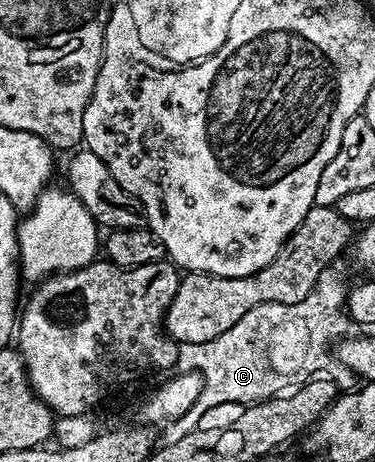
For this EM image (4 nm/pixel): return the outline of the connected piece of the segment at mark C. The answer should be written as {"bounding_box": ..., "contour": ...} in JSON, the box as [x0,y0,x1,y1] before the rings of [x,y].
{"bounding_box":[161,268,348,444],"contour":[[[337,268],[320,271],[320,279],[300,303],[260,303],[248,315],[228,327],[224,335],[208,339],[208,343],[178,346],[177,368],[202,376],[202,390],[192,407],[177,421],[169,422],[161,444],[177,443],[188,431],[199,428],[202,416],[221,405],[245,407],[269,397],[279,396],[315,377],[325,374],[332,365],[332,346],[347,332],[348,317],[344,306],[348,285],[342,282]]]}

